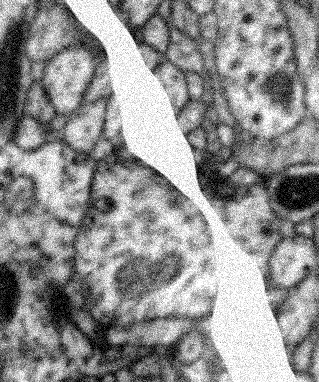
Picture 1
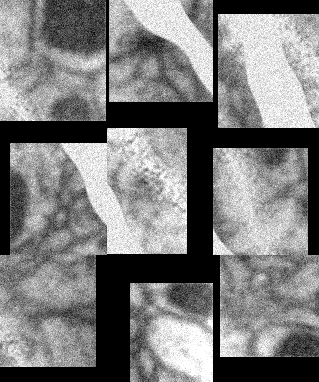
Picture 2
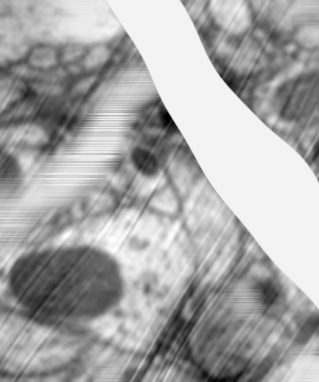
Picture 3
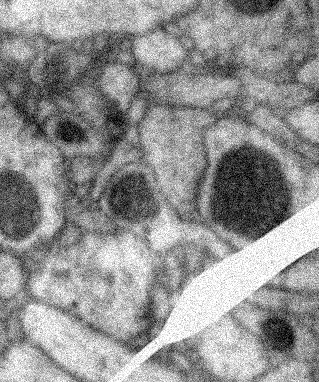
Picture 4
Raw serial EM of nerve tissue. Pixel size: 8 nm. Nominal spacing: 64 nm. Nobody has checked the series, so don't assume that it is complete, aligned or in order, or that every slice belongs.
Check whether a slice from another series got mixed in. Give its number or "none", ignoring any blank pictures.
1

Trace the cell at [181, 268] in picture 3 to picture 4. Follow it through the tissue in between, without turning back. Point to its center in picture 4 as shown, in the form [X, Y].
[109, 286]

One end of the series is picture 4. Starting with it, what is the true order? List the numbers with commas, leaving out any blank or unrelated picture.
4, 2, 3

